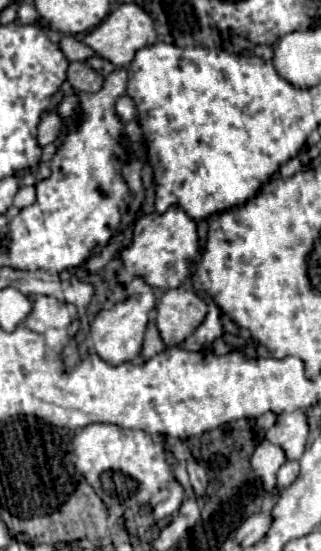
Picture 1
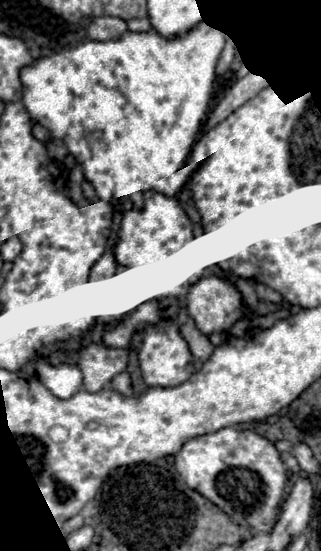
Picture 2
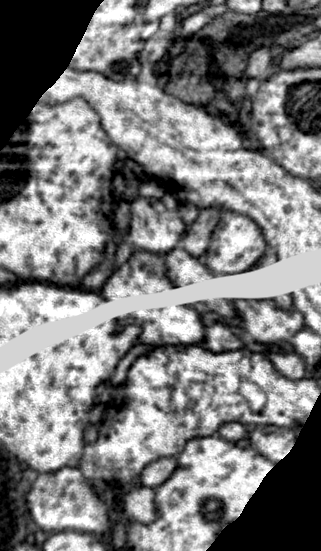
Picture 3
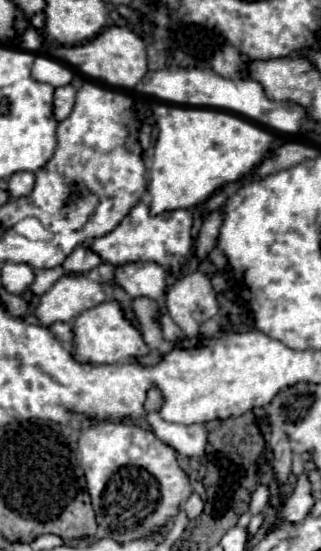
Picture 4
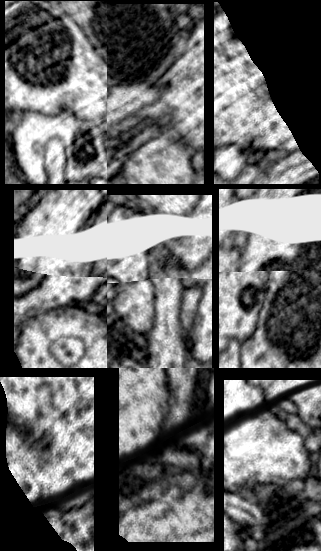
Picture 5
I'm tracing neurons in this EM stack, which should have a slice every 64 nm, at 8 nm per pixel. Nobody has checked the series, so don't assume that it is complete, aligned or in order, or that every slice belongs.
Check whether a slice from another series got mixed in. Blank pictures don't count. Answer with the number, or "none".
none

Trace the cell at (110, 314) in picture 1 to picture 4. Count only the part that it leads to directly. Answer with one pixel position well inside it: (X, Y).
(103, 336)

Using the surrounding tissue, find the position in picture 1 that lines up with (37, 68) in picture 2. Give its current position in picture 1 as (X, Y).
(155, 54)

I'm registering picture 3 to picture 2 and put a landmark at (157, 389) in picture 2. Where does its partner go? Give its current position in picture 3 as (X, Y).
(259, 235)

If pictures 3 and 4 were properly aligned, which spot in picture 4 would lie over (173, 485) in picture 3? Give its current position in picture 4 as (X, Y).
(40, 104)

